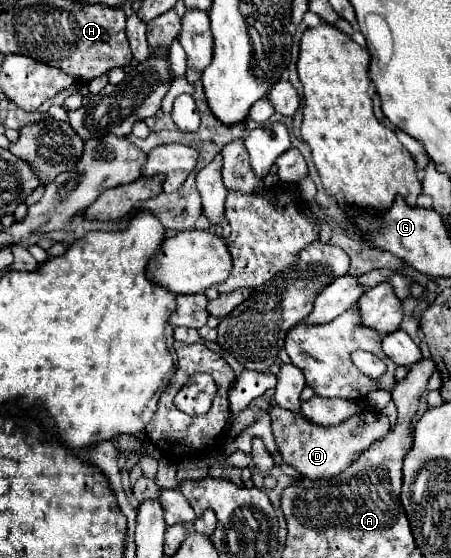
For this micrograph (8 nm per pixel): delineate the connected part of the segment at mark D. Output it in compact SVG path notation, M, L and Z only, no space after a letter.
M276 404L270 416L272 416L272 432L274 432L274 438L276 438L276 444L284 462L290 464L298 474L312 480L332 478L340 474L372 442L384 438L390 430L388 416L376 410L364 410L364 418L360 414L354 414L336 426L316 426L314 422L308 422L308 418L304 418L300 412L292 414L290 410L284 410Z

